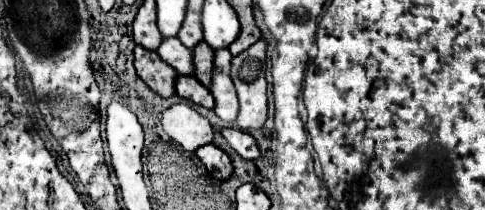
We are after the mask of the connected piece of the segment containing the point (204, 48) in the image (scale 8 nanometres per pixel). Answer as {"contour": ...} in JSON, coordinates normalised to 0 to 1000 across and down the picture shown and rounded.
{"contour":[[[414,195],[398,224],[398,310],[402,310],[402,367],[410,395],[431,414],[435,395],[435,329],[439,329],[439,233]]]}

